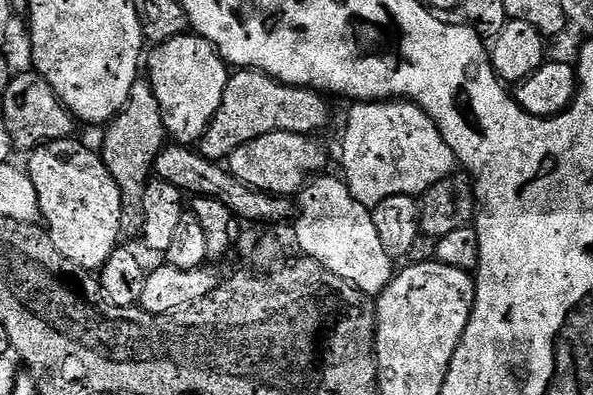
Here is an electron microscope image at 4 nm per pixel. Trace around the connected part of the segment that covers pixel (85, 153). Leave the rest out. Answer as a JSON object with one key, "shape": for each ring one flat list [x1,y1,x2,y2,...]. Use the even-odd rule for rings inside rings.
{"shape":[[68,138,42,144,30,156,25,171,33,182,33,190,37,190,39,214,53,246,78,268,102,268,109,254,120,247,119,235,125,232,121,190,117,190,117,182,113,182,102,155,78,144,75,138]]}

